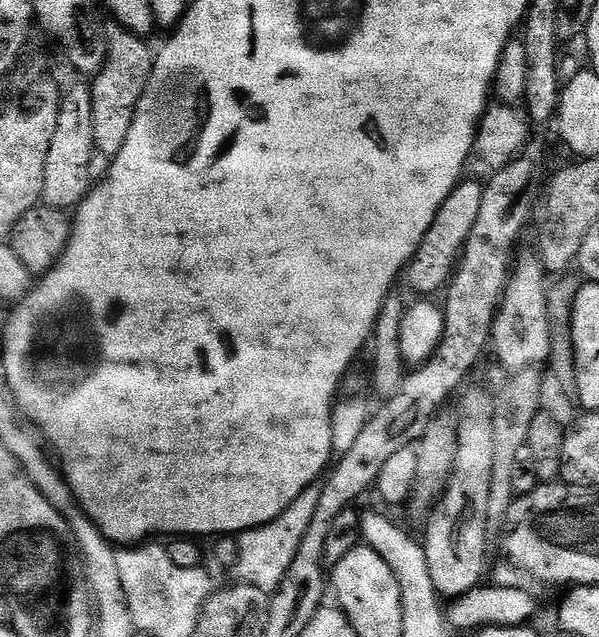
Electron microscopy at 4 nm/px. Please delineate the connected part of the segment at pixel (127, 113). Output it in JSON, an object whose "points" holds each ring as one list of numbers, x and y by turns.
{"points":[[119,25,112,27,107,30,108,60,91,84,94,145,96,150,106,153,109,157,115,157,122,149,122,145,126,145,126,137,130,133,138,101,145,91,146,82,152,72,154,58,153,48,148,47,147,40]]}

